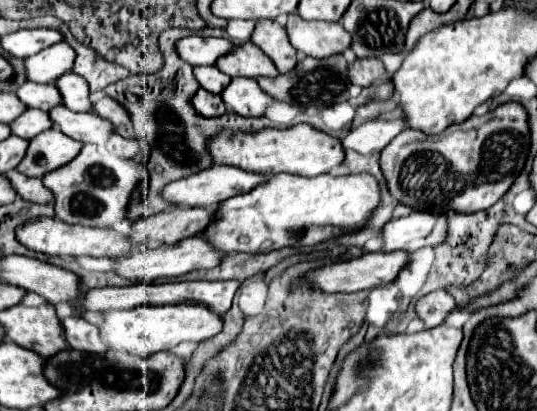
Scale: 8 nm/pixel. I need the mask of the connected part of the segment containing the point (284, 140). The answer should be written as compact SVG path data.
M297 124L291 128L261 128L257 132L223 128L207 138L205 148L213 164L237 166L257 174L289 172L299 176L319 176L331 172L331 168L339 166L343 160L341 142L309 124Z

